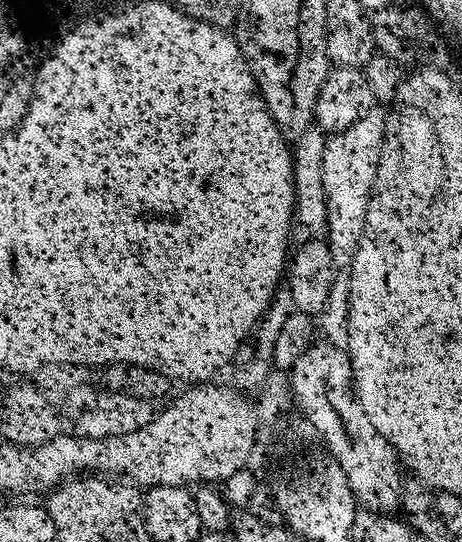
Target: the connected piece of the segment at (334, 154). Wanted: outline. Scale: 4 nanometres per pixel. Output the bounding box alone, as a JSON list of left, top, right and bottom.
[323,106,386,272]

